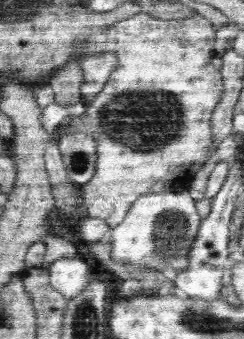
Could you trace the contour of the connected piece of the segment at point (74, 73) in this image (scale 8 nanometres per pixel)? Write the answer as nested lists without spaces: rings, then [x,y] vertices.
[[[80,58],[68,60],[61,68],[56,69],[46,79],[54,89],[55,101],[60,104],[72,104],[82,100],[81,86],[84,82],[84,71]]]

